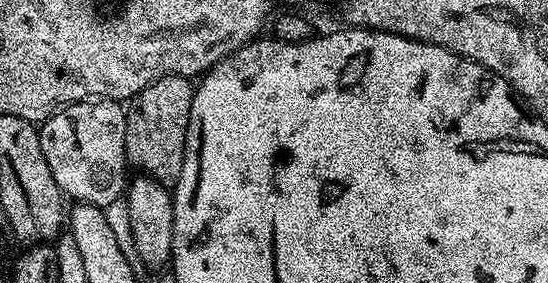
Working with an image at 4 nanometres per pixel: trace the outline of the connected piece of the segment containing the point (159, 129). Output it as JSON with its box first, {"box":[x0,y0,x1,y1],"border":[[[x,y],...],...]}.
{"box":[126,75,195,188],"border":[[[165,75],[159,79],[153,79],[151,83],[145,87],[138,95],[129,100],[128,110],[126,111],[126,161],[127,164],[135,172],[145,173],[151,179],[155,179],[158,183],[163,183],[165,187],[173,188],[174,184],[178,182],[180,177],[180,169],[184,169],[184,149],[186,148],[186,130],[188,129],[188,117],[192,109],[192,101],[194,100],[195,84],[191,82],[185,75]]]}

